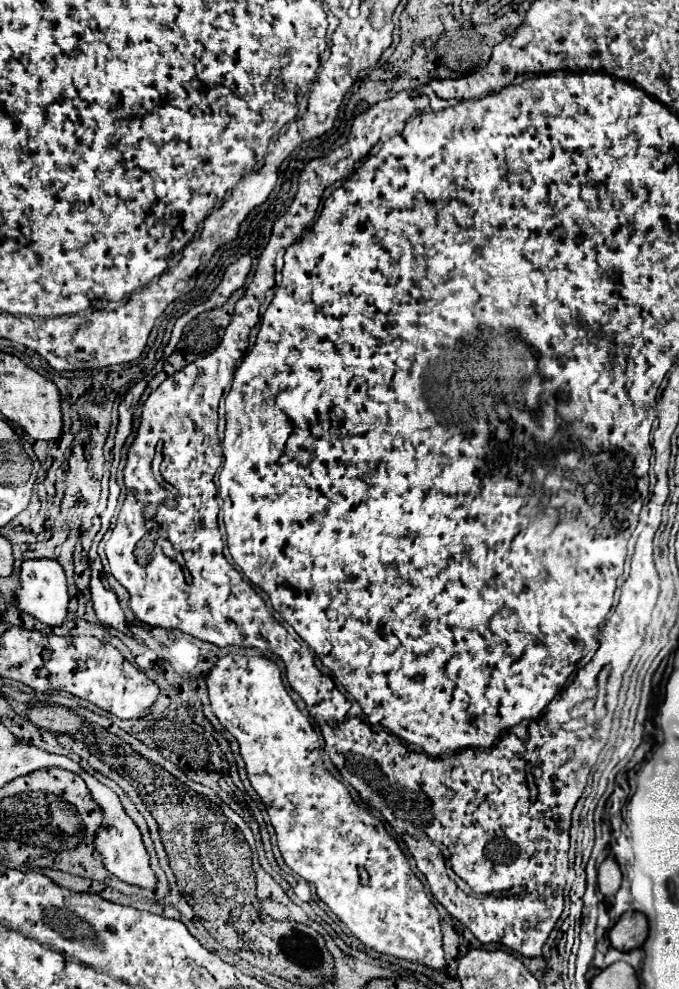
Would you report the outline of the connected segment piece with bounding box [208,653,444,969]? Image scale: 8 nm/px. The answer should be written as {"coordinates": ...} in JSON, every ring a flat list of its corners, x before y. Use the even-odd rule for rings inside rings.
{"coordinates":[[228,653,226,657,222,657,218,661,218,665,210,671,208,675,208,693,210,693,210,703,212,703,212,711,214,715,218,717,218,721,238,739,240,743,240,753,242,753,242,759,246,761,246,771,248,771,248,779,252,783,252,787,256,789,256,793,260,795,260,799,266,803,266,811,270,815,270,821,276,829,276,837,278,837,278,847,280,847,280,853,286,861,286,865,296,873,300,875,302,879,310,881,316,885,316,891,318,891,318,897,320,901,324,901,330,911,370,949,378,951,378,953,386,953,386,955,394,955,394,957,400,957,400,959,406,959,406,961,416,961,416,963,424,963,432,969,442,969,444,967,444,951,442,951,442,931,440,931,440,915,436,911,436,907,432,905,432,901,426,897,426,891,424,891,424,885,422,881,412,873,410,865,408,865,408,859,404,857,402,849,398,847,398,843,388,835,384,823,376,817,372,817,366,809,362,809,350,795,348,787,344,783,340,783,338,779,334,779,322,757,320,757,320,741,318,741,318,735,312,727,312,723,308,721,308,717,304,717,296,703,290,699,290,695,286,693,284,689,284,683,282,683,282,677,280,677,280,669,274,661,266,659,266,657,260,657,260,655,242,655,242,653]]}

